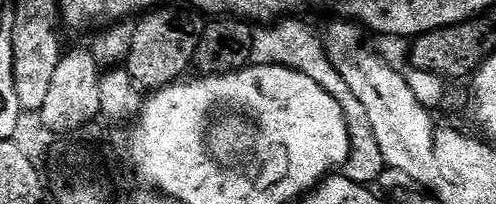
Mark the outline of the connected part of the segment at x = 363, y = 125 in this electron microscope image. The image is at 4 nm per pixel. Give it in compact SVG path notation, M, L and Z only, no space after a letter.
M281 18L276 22L265 22L253 30L253 50L251 53L252 63L255 64L278 64L284 68L293 68L297 72L307 74L311 82L319 82L327 94L331 94L339 102L339 106L345 111L345 121L349 127L351 137L351 159L344 169L344 176L351 182L366 186L376 185L376 180L384 172L387 165L383 158L383 150L375 142L375 134L371 130L371 118L367 118L367 110L363 110L363 102L351 94L347 82L335 70L331 58L325 49L325 41L309 24L297 20L301 18Z

